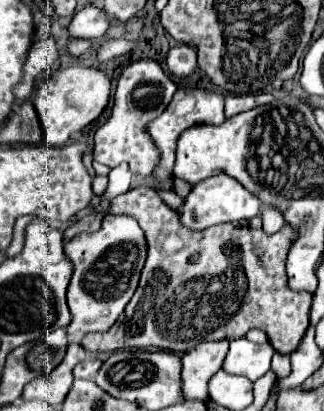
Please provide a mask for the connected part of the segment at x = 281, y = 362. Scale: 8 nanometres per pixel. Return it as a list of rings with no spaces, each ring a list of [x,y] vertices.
[[[273,354],[273,360],[271,360],[271,368],[277,372],[277,374],[287,374],[289,372],[289,356],[283,356],[283,354]]]

